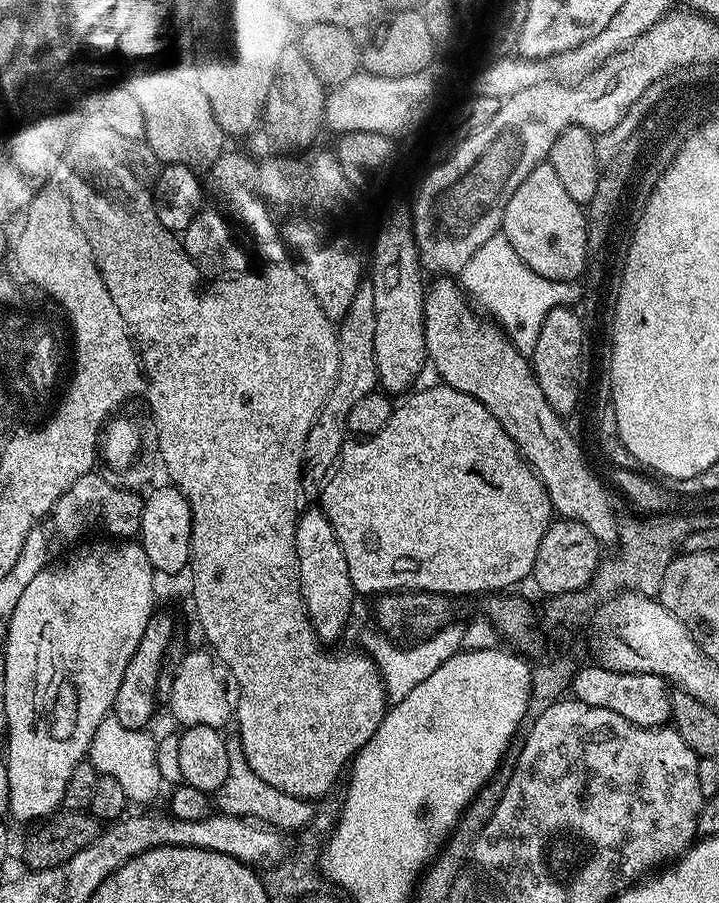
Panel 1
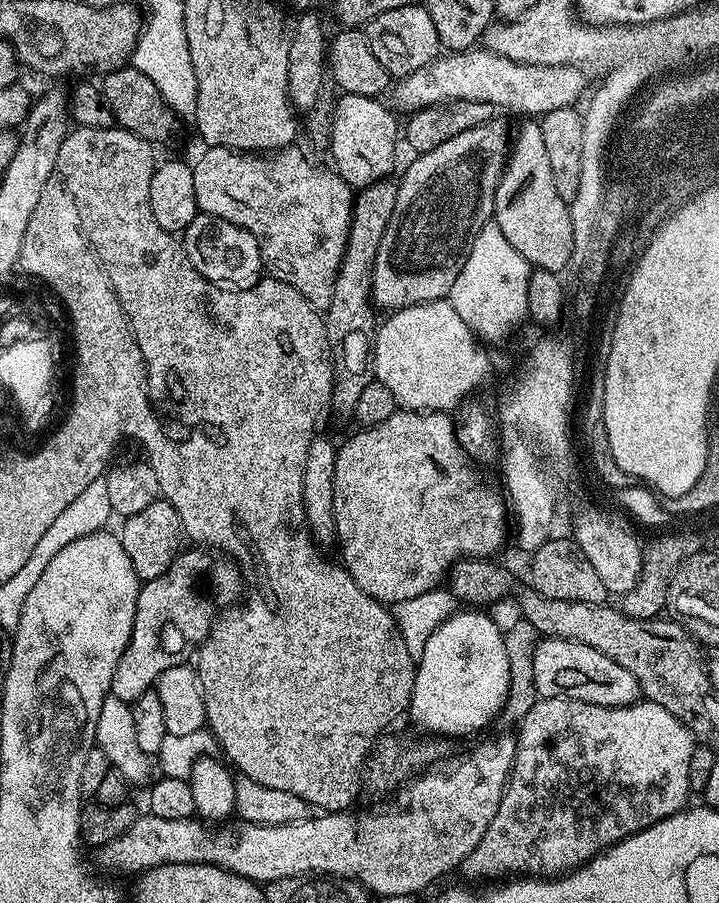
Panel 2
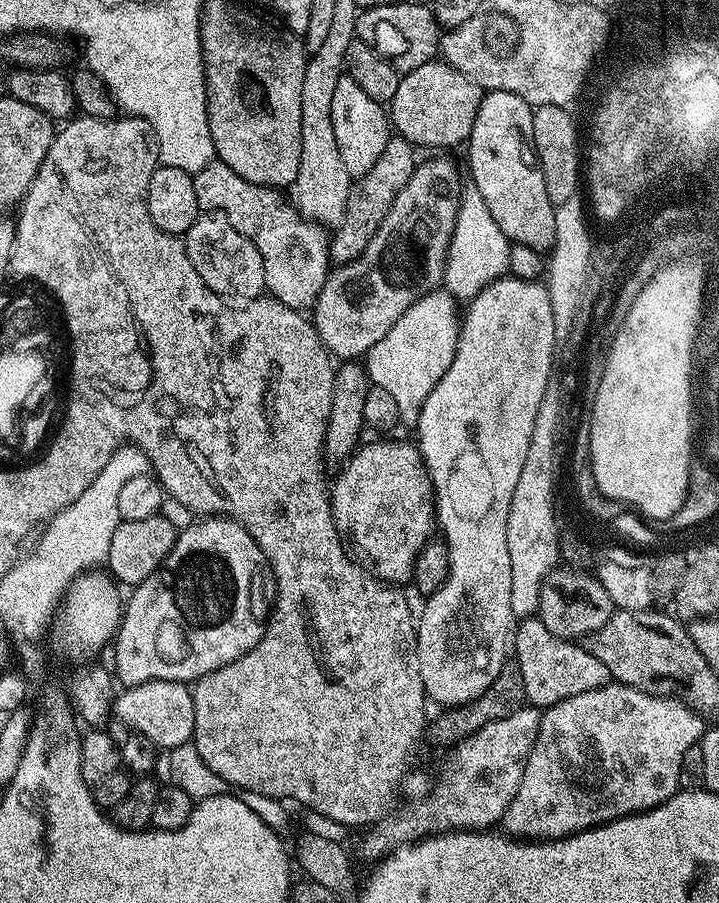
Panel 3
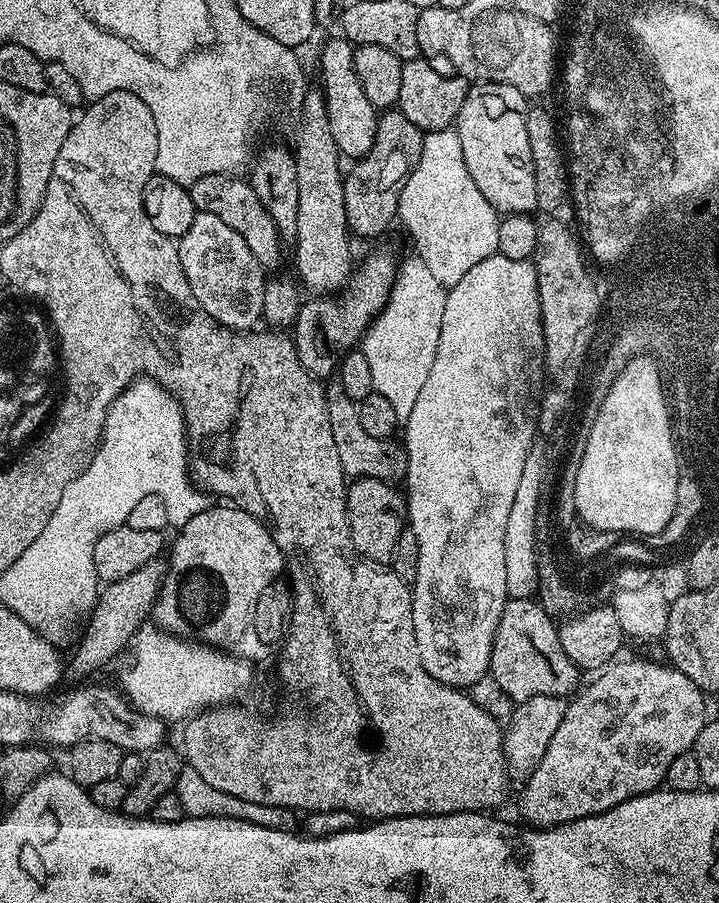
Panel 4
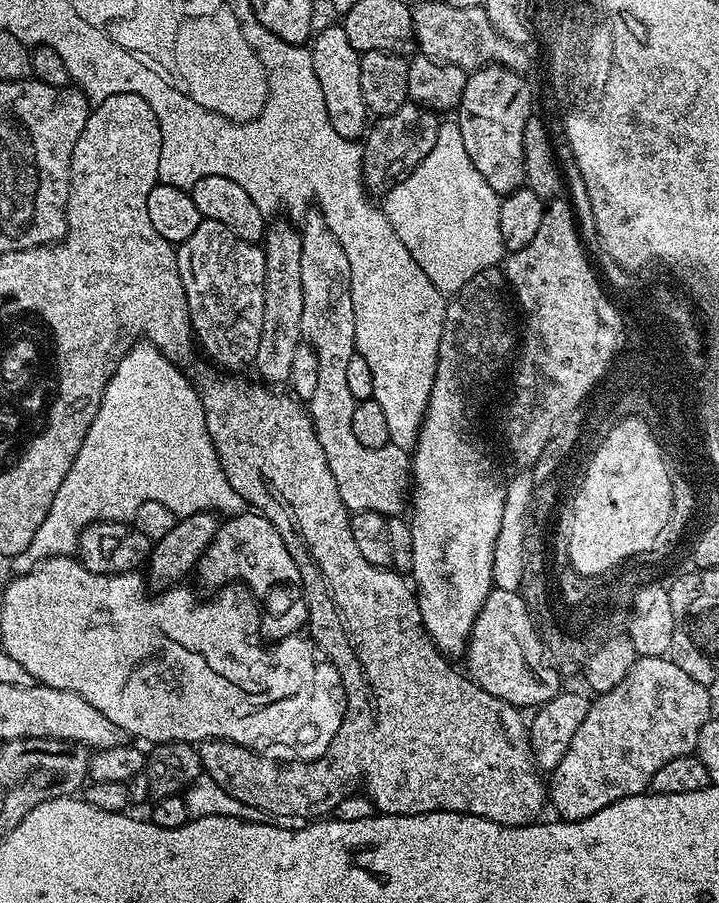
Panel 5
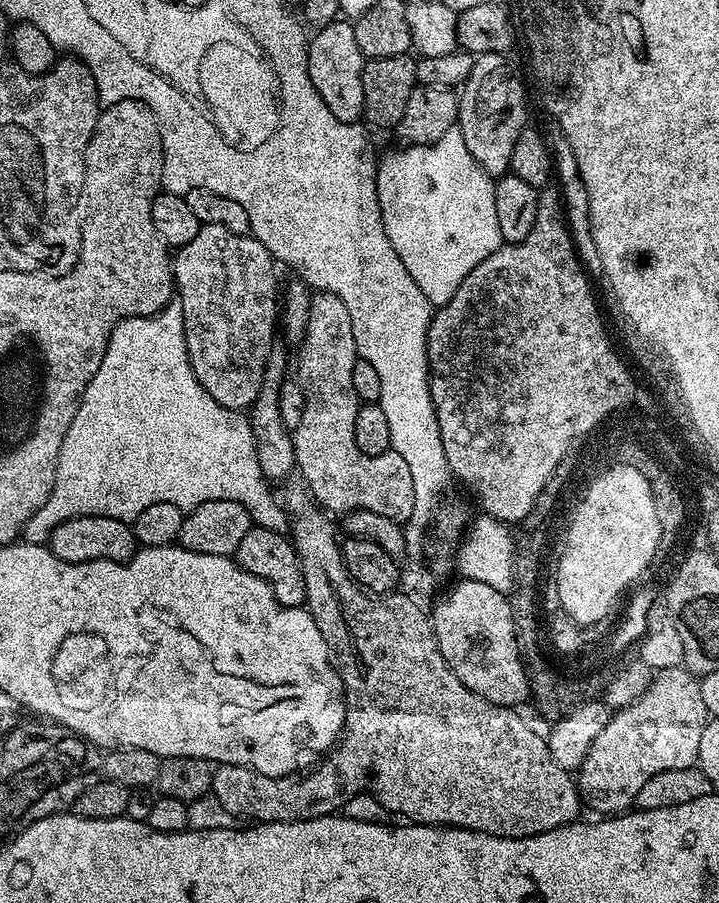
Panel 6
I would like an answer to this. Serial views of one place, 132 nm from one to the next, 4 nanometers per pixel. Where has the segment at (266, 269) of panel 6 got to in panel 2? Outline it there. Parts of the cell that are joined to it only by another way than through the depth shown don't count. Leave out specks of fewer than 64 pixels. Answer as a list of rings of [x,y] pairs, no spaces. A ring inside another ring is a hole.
[[[197,214],[194,222],[182,233],[182,243],[186,258],[212,284],[219,284],[233,290],[253,288],[262,279],[264,263],[258,250],[258,242],[250,230],[242,230],[242,226],[234,226],[234,222],[226,222],[217,216]]]

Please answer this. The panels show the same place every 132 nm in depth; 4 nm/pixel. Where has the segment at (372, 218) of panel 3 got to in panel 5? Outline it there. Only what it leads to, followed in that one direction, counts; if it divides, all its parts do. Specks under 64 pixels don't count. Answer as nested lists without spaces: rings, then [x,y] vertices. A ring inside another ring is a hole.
[[[411,102],[394,110],[394,114],[379,117],[367,129],[366,139],[362,144],[365,189],[373,197],[380,198],[395,184],[399,184],[409,170],[418,167],[422,158],[426,158],[426,154],[434,150],[434,142],[438,142],[441,123],[441,117],[431,108],[421,108],[420,105]]]

